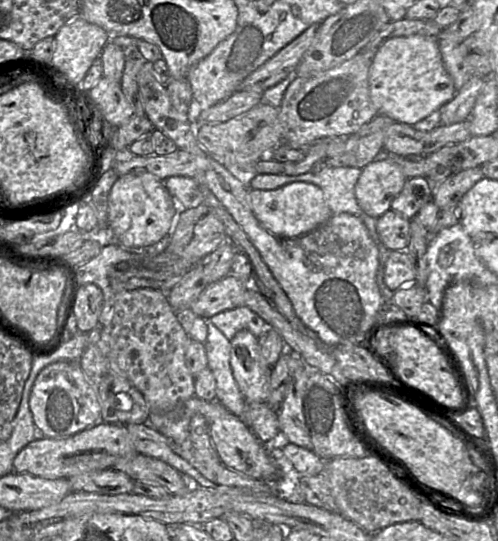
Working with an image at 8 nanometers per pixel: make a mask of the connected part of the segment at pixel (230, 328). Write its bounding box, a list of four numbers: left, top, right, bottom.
[207,306,272,340]

